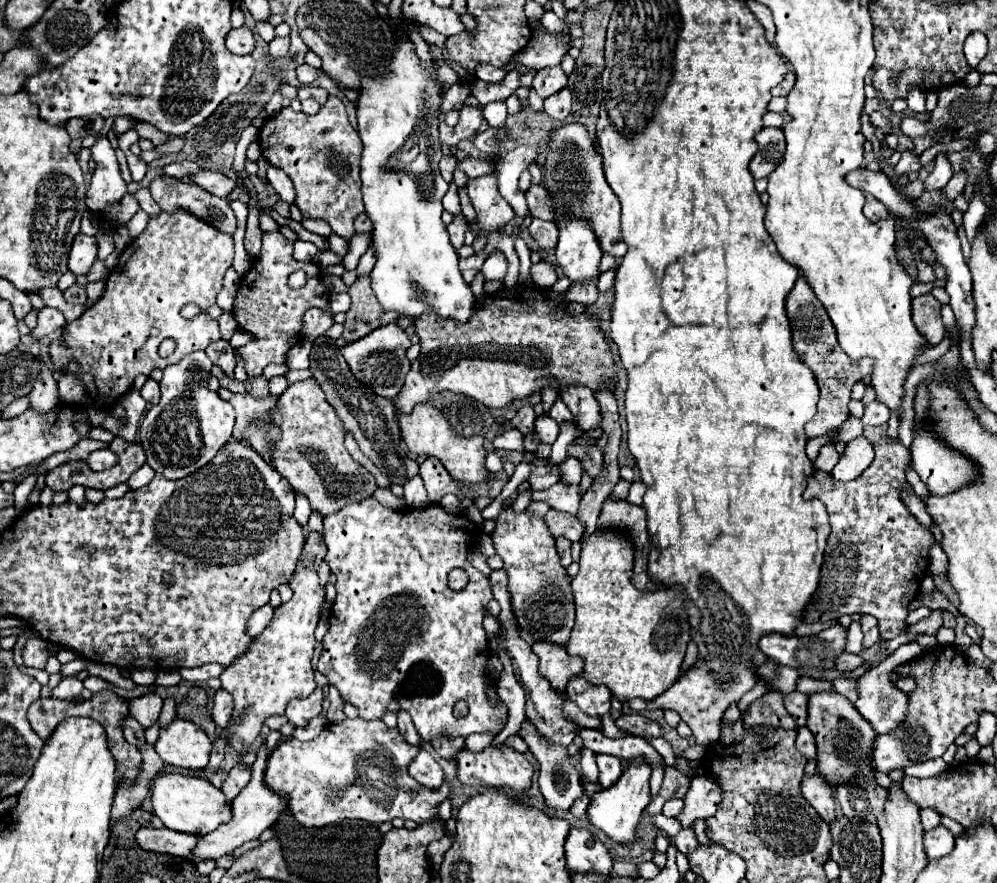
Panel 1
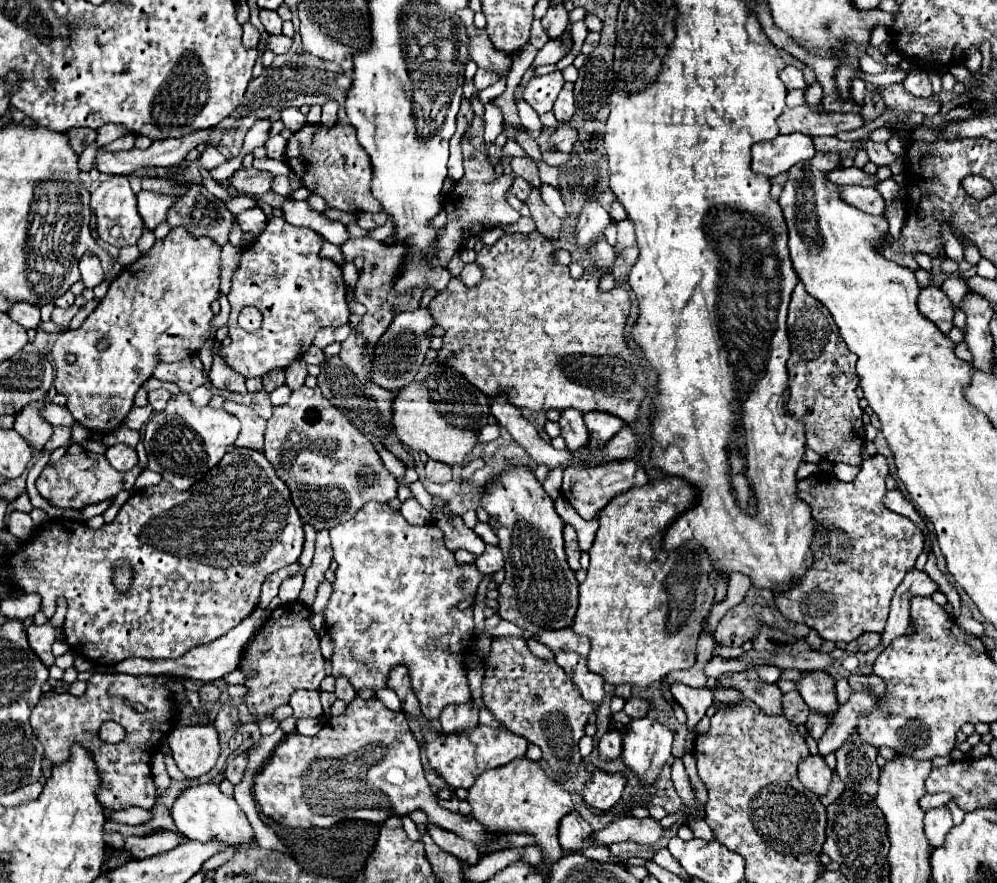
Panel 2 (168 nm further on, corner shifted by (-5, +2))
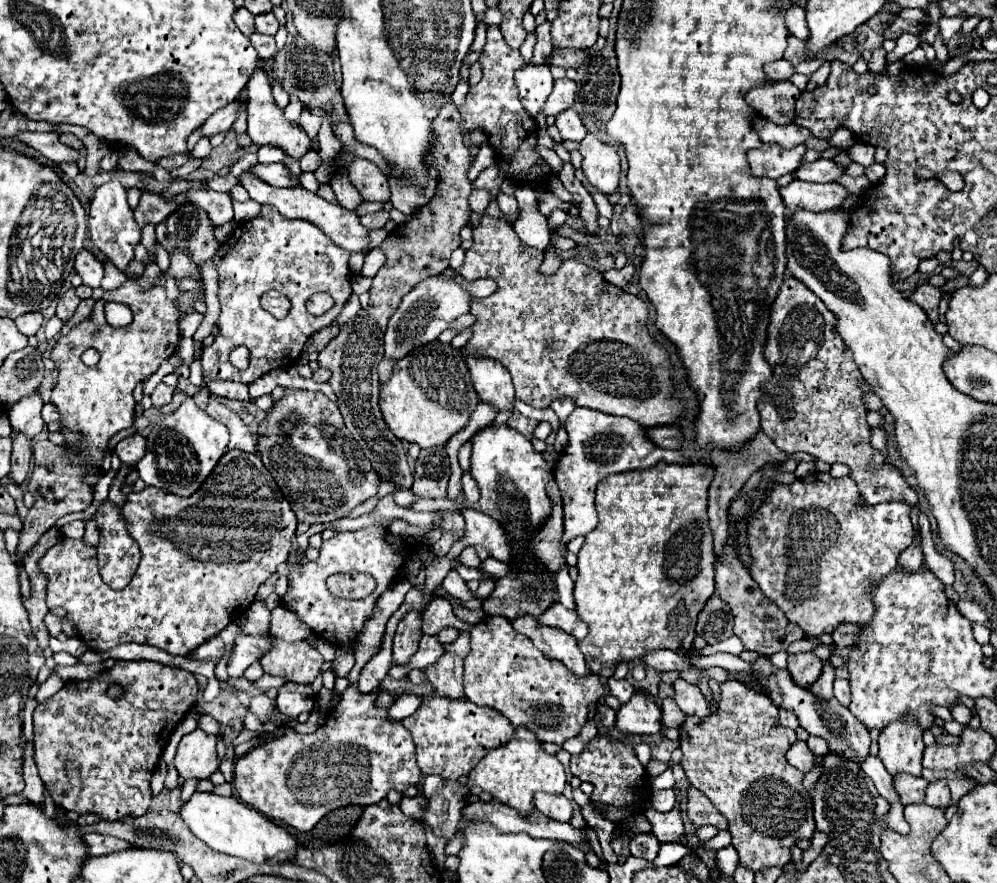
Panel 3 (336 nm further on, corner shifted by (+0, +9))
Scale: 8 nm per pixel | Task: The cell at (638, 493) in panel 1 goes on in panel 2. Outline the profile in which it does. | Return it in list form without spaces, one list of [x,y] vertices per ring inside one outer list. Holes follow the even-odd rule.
[[[663,477],[649,481],[643,487],[633,487],[609,501],[601,511],[599,531],[589,549],[591,565],[587,579],[579,585],[579,609],[573,631],[591,641],[587,667],[601,675],[611,685],[651,687],[671,671],[689,669],[695,663],[695,645],[701,633],[701,623],[713,605],[715,587],[711,583],[711,563],[707,553],[697,543],[685,543],[677,551],[663,551],[661,541],[669,523],[693,503],[695,491],[679,477]]]

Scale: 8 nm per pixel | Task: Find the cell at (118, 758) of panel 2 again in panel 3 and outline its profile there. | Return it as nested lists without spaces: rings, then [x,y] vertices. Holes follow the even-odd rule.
[[[148,660],[124,662],[122,666],[100,672],[98,678],[66,682],[58,694],[38,704],[34,710],[34,760],[54,804],[74,814],[98,814],[100,820],[122,820],[126,816],[138,818],[146,814],[152,800],[150,778],[178,722],[182,722],[198,702],[196,696],[198,682],[194,674]],[[112,684],[126,686],[126,696],[108,696]]]

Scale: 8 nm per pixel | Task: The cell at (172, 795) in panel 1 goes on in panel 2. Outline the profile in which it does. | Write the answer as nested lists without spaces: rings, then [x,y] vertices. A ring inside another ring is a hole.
[[[203,783],[203,785],[193,785],[183,789],[177,795],[175,803],[171,805],[171,817],[175,821],[177,831],[195,841],[219,839],[219,841],[227,841],[229,845],[255,841],[255,833],[249,825],[247,815],[237,807],[235,799],[223,795],[215,783]]]

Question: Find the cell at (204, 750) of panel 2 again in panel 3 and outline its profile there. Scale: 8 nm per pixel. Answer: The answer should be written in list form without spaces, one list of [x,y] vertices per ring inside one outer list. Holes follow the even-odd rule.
[[[200,728],[182,736],[174,756],[174,768],[178,774],[182,778],[196,780],[210,778],[220,766],[220,760],[216,756],[216,740],[216,736],[206,734]]]

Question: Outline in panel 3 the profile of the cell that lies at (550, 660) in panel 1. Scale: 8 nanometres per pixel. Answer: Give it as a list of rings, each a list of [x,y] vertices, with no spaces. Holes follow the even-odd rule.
[[[560,602],[552,604],[552,608],[548,608],[548,612],[544,612],[544,616],[538,618],[538,622],[544,626],[560,628],[560,630],[572,634],[576,640],[582,640],[588,634],[588,626],[576,616],[576,612],[564,608]]]

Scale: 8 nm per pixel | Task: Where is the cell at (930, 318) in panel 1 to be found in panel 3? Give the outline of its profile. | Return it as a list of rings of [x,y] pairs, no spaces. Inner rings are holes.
[[[922,284],[922,286],[918,286],[916,292],[908,296],[910,302],[918,304],[918,306],[926,312],[926,316],[930,318],[932,324],[938,324],[938,302],[940,302],[940,298],[942,298],[940,288],[930,286],[930,284]]]

